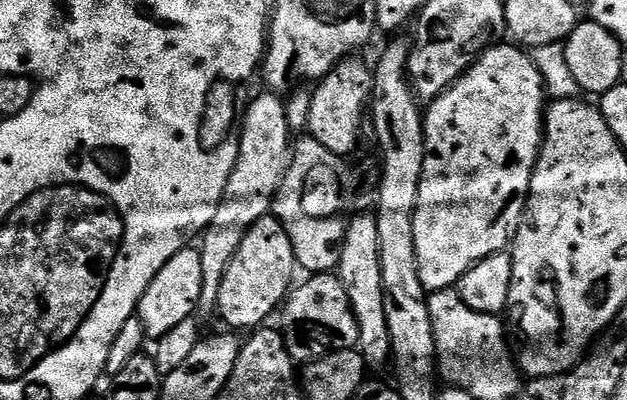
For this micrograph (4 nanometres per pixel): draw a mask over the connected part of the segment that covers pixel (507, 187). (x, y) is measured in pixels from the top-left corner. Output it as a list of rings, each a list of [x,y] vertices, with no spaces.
[[[513,44],[501,45],[488,47],[452,86],[428,103],[423,114],[425,159],[417,185],[413,231],[419,280],[429,292],[456,287],[463,272],[473,263],[506,249],[511,226],[509,230],[504,222],[505,213],[517,194],[528,191],[529,177],[541,148],[543,107],[547,102],[541,74],[524,49]]]

